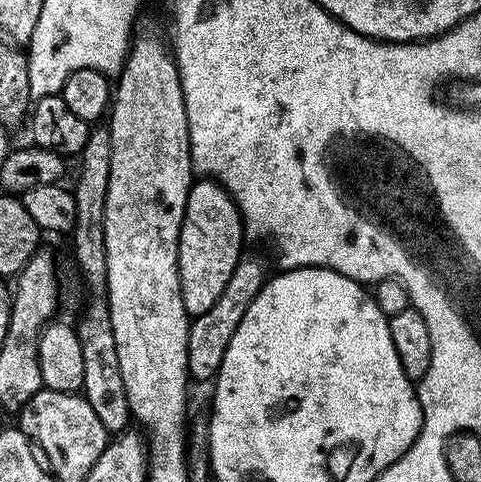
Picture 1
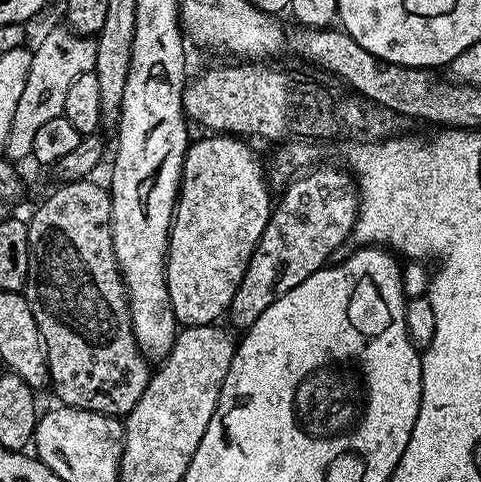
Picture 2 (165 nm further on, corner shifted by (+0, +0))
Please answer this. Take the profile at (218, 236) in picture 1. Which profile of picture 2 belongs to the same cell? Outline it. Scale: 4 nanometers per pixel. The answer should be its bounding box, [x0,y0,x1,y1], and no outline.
[164,134,274,326]

